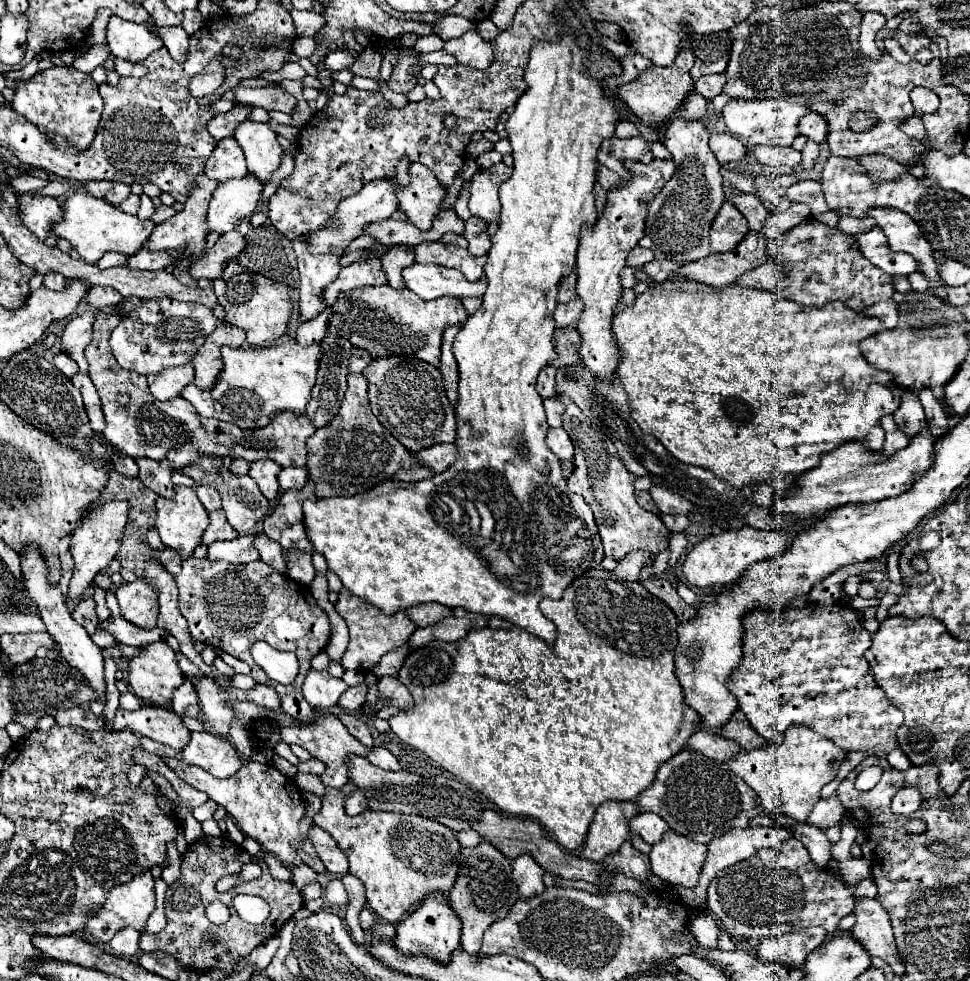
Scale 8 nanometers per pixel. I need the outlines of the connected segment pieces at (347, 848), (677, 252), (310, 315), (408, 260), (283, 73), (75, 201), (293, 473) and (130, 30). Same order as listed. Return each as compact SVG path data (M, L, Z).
M327 788L327 796L323 798L323 808L313 816L313 824L327 830L337 846L345 852L349 860L349 874L357 876L367 890L367 908L371 908L385 922L399 922L413 906L417 906L429 894L449 894L457 876L459 876L459 850L461 844L455 838L455 832L447 826L413 814L399 812L363 812L355 818L345 814L343 808L345 794L335 788Z
M675 120L663 134L663 144L673 154L675 174L661 188L657 198L649 204L645 220L645 236L639 246L653 250L657 260L691 262L705 258L711 252L709 230L717 216L723 196L723 178L719 174L721 164L709 150L709 130L701 122Z
M301 236L293 240L293 248L299 262L299 322L317 318L323 310L323 290L341 272L339 256L309 256Z
M393 246L383 258L383 268L385 268L385 274L389 278L389 286L397 288L397 290L403 290L405 288L405 282L403 282L403 276L401 276L401 270L411 266L415 260L413 260L413 252L407 248L407 246Z
M287 62L279 72L269 72L269 76L265 76L265 78L269 82L281 82L281 80L301 80L303 76L307 76L307 72L299 64Z
M71 194L63 204L63 218L53 224L51 234L67 240L85 262L95 264L105 252L123 252L129 256L137 254L153 228L155 224L151 220L141 222L137 216L125 214L105 200L87 194Z
M283 468L279 474L279 486L283 490L299 490L307 482L307 468Z
M119 16L109 18L107 44L113 56L129 62L141 62L151 52L163 48L163 40L155 36L147 26L121 20Z

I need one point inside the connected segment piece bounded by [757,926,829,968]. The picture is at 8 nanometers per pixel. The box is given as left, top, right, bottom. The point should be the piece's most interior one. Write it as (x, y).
(790, 949)

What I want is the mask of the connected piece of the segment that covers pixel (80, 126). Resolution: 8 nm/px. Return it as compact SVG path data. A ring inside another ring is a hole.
M53 66L37 72L29 80L19 80L11 106L29 122L37 124L41 132L61 134L69 138L77 150L85 150L93 142L105 104L89 74L83 74L73 66Z

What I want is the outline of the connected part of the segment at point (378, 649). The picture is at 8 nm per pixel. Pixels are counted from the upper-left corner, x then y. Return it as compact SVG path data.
M341 588L339 600L335 604L335 610L347 622L347 628L349 628L349 646L347 646L347 652L343 656L343 668L345 670L355 670L355 672L371 670L379 662L379 658L383 654L403 646L409 640L409 636L415 632L415 628L417 628L405 616L405 612L397 612L397 614L387 616L379 608L369 604L367 600L351 594L347 588Z

